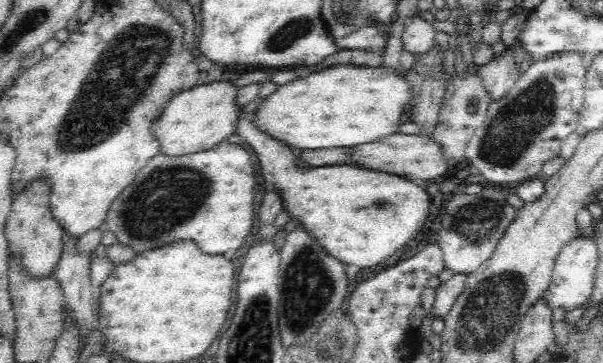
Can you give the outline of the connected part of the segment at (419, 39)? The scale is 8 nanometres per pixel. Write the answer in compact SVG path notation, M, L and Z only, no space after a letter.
M411 17L405 20L401 43L405 52L415 56L429 53L436 44L436 30L427 20L420 17Z

